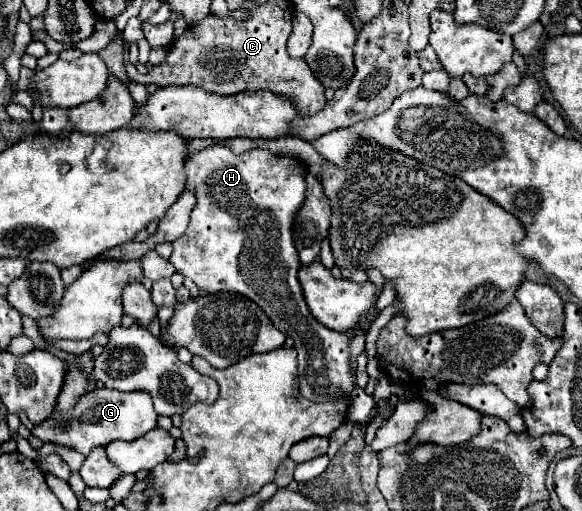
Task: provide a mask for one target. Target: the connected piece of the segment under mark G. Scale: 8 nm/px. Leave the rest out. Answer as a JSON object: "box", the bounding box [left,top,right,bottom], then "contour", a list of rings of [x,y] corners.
{"box":[30,388,158,456],"contour":[[[96,388],[82,396],[82,400],[78,400],[74,412],[66,416],[66,428],[62,428],[62,432],[54,432],[54,424],[50,424],[50,420],[36,424],[30,432],[42,442],[62,444],[86,456],[96,446],[106,446],[112,440],[134,440],[154,430],[156,418],[158,414],[154,412],[152,398],[148,396],[148,392],[118,392],[112,388]]]}

